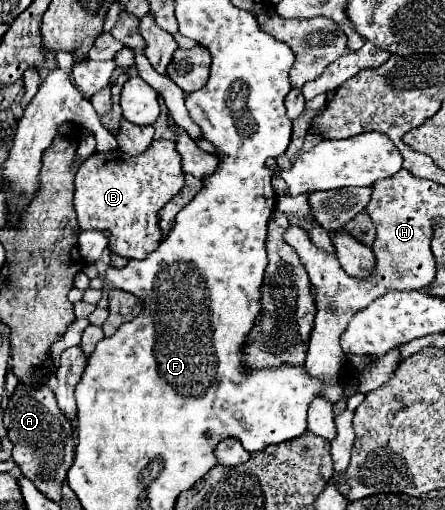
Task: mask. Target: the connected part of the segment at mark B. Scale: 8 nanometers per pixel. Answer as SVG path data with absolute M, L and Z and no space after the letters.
M154 140L144 154L128 156L120 150L114 152L94 152L76 174L74 208L78 210L78 224L82 230L108 230L110 232L110 252L122 258L142 260L146 254L154 252L164 234L160 234L160 210L184 188L184 172L180 164L180 154L176 144L170 140Z

